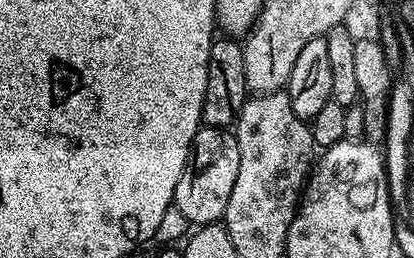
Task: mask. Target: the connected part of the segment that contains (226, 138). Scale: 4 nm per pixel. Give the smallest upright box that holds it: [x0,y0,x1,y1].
[174,128,241,227]

